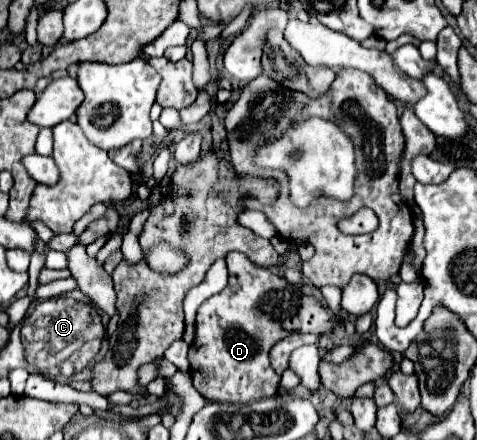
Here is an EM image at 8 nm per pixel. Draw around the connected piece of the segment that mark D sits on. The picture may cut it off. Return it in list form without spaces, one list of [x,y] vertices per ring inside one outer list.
[[[241,252],[227,254],[229,286],[211,296],[197,312],[195,340],[189,348],[193,386],[213,402],[253,402],[273,398],[281,376],[271,368],[271,348],[295,332],[333,334],[335,316],[327,306],[273,274],[253,264]]]

